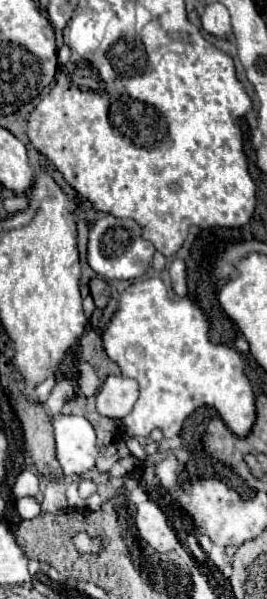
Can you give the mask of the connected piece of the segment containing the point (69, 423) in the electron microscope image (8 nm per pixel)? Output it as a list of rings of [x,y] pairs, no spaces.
[[[58,413],[52,419],[56,437],[56,457],[64,475],[80,475],[94,467],[98,457],[96,431],[92,423],[82,415]]]

